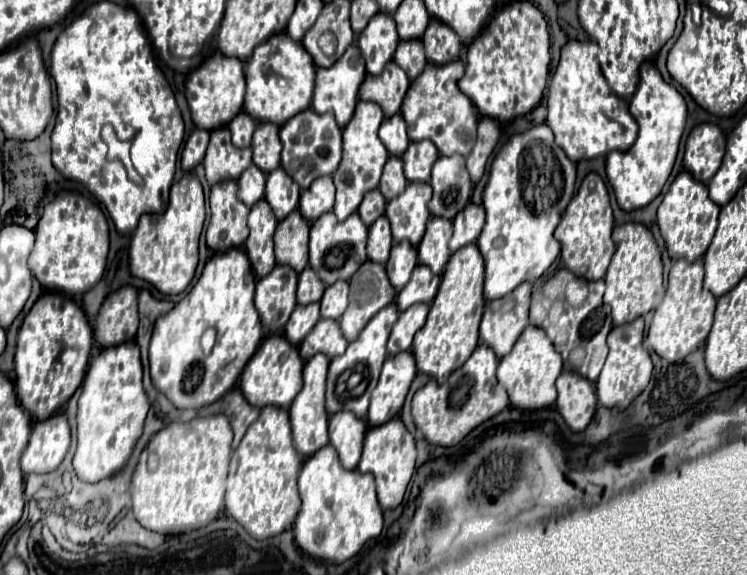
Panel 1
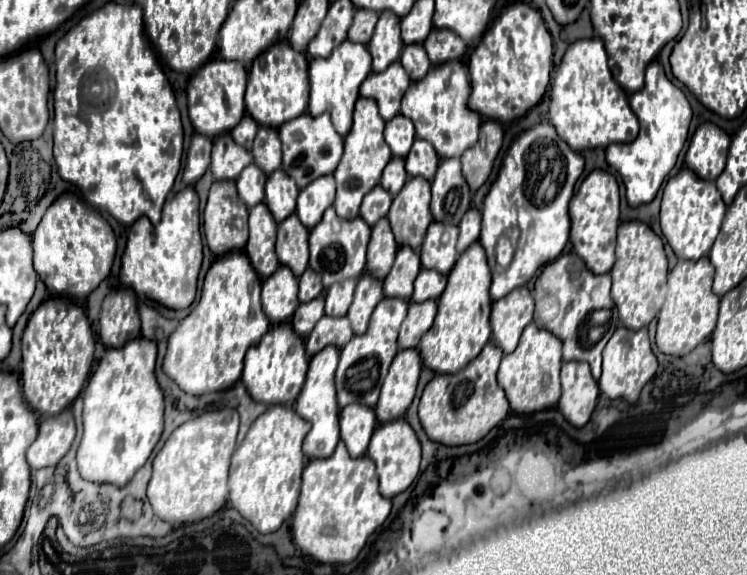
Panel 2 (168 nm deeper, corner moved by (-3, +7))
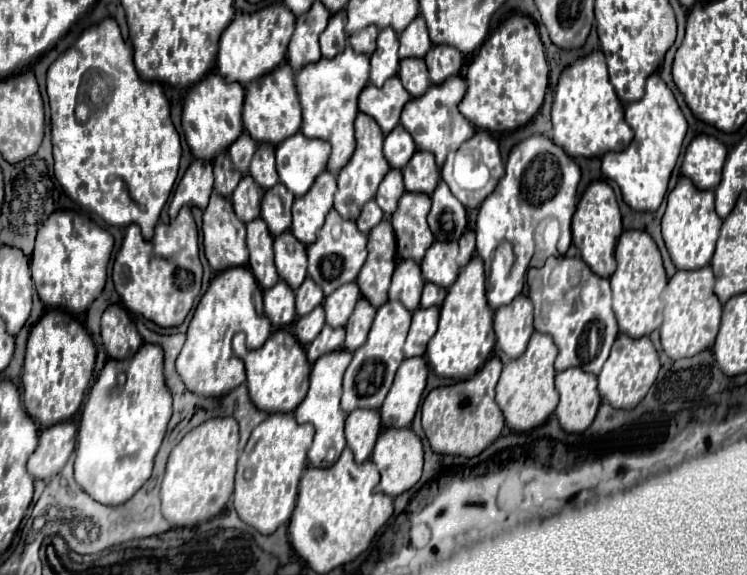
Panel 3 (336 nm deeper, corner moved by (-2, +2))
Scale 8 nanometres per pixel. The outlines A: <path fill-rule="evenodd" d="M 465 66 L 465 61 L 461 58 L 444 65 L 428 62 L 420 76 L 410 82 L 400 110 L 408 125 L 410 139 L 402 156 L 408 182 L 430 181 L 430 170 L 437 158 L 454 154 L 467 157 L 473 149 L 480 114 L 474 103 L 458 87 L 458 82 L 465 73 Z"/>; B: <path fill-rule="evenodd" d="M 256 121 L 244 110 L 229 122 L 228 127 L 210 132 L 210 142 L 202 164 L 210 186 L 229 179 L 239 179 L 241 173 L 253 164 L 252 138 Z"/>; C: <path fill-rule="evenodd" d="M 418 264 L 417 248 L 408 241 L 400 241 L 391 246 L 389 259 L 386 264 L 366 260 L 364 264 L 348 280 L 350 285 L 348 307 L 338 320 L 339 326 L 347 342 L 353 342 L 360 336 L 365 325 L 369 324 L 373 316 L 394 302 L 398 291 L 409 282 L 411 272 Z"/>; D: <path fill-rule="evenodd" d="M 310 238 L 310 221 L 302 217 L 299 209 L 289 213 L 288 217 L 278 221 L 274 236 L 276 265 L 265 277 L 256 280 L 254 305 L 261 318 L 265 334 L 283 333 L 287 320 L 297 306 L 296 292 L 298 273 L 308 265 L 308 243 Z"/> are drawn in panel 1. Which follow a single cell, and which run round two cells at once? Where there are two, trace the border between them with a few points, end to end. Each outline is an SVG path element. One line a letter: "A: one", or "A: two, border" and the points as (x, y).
A: two, border (410, 142), (429, 139), (437, 149), (439, 156)
B: two, border (229, 126), (231, 141), (236, 146), (251, 146)
C: two, border (384, 264), (388, 281), (396, 293)
D: two, border (276, 264), (288, 264), (297, 273)

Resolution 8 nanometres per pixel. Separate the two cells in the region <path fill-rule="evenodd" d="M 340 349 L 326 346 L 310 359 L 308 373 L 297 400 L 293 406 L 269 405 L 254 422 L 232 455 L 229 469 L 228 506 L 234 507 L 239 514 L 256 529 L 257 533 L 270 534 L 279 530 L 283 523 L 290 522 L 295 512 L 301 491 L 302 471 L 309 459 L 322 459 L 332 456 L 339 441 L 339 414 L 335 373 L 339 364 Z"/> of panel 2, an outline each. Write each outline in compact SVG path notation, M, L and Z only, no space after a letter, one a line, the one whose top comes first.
M326 346L310 359L308 373L297 400L294 411L310 425L308 434L304 437L302 451L307 460L322 459L332 456L339 441L339 414L335 373L339 364L340 349L336 346Z
M269 405L269 408L251 424L246 437L237 445L232 455L229 469L228 506L234 507L243 518L248 520L257 533L276 532L283 523L290 522L293 517L301 491L302 471L308 461L302 446L309 427L309 423L296 414L293 406Z

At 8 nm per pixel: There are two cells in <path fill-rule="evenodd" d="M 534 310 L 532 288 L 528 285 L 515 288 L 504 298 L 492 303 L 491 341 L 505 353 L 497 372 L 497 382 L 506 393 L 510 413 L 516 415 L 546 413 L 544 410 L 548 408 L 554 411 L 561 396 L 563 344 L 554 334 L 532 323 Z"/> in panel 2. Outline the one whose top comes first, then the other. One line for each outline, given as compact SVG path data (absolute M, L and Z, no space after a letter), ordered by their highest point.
M528 285L519 286L504 298L493 301L490 315L493 344L505 354L514 352L522 332L533 322L534 310L532 288Z
M530 323L526 326L526 329L521 334L518 347L514 352L505 354L497 372L497 382L506 393L511 408L510 413L535 415L537 412L546 413L544 410L548 410L548 408L552 408L553 411L556 410L557 402L560 401L561 396L562 347L563 344L560 339L556 338L548 330L539 328L535 323Z

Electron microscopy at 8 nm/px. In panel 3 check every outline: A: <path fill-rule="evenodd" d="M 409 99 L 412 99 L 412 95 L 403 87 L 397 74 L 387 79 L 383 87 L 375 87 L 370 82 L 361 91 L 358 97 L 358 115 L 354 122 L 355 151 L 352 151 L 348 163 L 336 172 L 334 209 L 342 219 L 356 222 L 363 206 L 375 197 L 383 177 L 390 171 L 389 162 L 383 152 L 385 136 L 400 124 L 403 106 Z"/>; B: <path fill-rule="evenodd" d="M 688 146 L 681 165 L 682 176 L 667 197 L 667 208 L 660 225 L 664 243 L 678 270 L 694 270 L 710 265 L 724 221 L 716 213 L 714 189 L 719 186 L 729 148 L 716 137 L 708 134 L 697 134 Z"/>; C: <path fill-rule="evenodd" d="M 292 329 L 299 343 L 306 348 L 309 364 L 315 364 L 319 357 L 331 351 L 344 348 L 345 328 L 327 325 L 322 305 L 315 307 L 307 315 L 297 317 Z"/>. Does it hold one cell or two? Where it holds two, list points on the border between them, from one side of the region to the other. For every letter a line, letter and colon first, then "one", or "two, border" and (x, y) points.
A: two, border (358, 112), (361, 111), (368, 114), (385, 134)
B: two, border (682, 176), (686, 176), (698, 188), (713, 191)
C: two, border (326, 324), (315, 336), (305, 346)

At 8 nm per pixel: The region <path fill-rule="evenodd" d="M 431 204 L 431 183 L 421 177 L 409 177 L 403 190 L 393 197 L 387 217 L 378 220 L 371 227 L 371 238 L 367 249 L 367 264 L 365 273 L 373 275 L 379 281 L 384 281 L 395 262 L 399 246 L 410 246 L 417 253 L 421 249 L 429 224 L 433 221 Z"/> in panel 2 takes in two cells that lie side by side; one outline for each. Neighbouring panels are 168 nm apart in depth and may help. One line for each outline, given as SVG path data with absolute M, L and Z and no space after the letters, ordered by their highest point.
M409 177L406 184L404 184L403 190L400 190L400 193L393 197L390 211L387 214L397 245L410 246L410 248L419 253L427 233L427 228L429 228L429 224L433 221L430 204L431 183L429 180L421 177Z
M381 218L374 227L371 227L365 273L384 281L395 262L398 249L399 245L396 243L388 218Z

